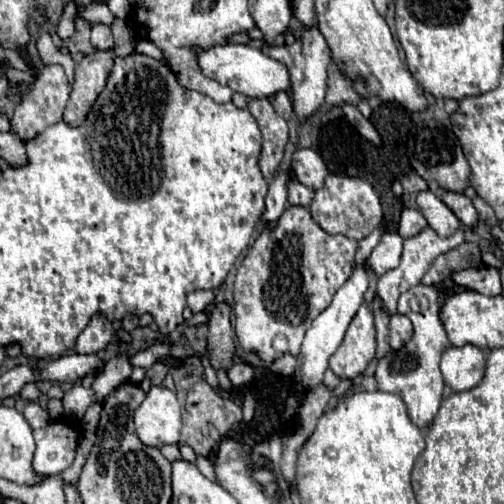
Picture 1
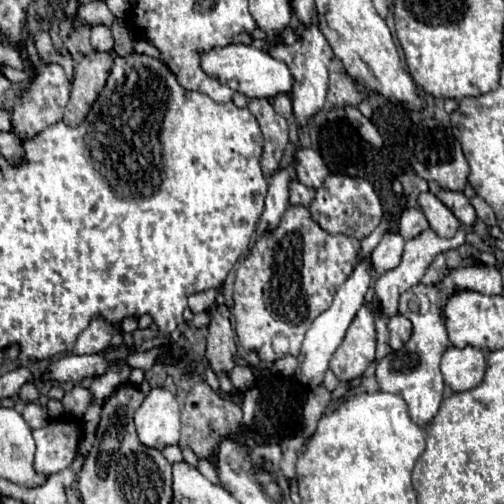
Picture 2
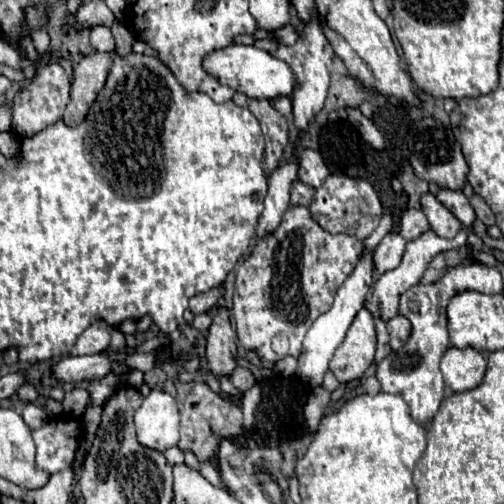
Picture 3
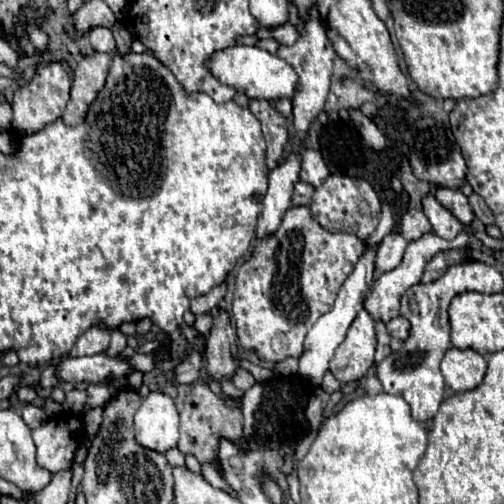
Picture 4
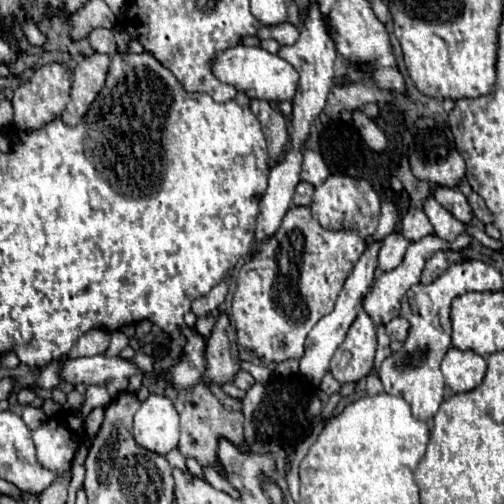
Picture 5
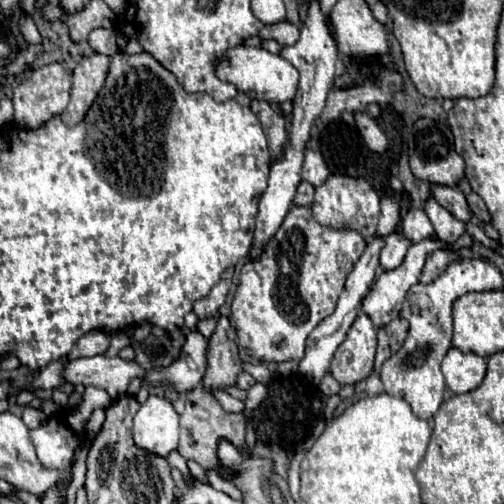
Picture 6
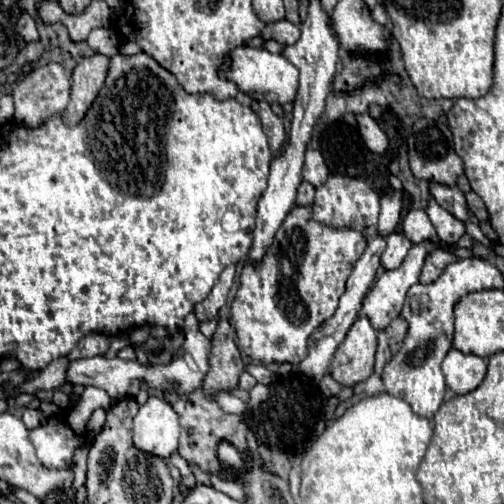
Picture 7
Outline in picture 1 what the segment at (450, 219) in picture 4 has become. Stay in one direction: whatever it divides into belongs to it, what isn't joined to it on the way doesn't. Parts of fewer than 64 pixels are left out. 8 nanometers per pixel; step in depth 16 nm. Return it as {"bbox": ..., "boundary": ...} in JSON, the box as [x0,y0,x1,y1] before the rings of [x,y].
{"bbox":[418,190,460,236],"boundary":[[[430,190],[426,192],[420,192],[418,194],[418,206],[420,206],[420,212],[424,214],[424,218],[428,220],[430,228],[438,234],[438,236],[452,236],[458,228],[460,228],[460,220],[452,214],[452,210],[436,196],[432,194]]]}

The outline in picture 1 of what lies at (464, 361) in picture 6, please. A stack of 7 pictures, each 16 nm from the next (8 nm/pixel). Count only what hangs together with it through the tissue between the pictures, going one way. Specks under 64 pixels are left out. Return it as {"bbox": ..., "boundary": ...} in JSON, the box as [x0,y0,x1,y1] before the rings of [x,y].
{"bbox":[440,344,486,392],"boundary":[[[470,344],[464,348],[450,346],[442,356],[440,370],[442,370],[444,382],[454,392],[464,392],[480,384],[486,370],[486,358],[484,358],[484,352],[476,346],[470,346]]]}

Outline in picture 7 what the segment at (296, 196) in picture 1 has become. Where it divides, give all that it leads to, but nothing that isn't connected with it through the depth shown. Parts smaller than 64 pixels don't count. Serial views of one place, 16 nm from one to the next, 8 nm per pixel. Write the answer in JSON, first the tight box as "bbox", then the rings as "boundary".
{"bbox":[296,182,314,206],"boundary":[[[302,182],[300,188],[298,188],[298,198],[296,198],[296,204],[300,206],[310,206],[314,202],[314,186],[310,182]]]}

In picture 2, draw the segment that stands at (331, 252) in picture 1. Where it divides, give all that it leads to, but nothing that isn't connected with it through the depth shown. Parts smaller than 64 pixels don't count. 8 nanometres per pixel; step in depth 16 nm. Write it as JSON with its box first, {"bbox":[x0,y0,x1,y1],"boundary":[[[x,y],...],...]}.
{"bbox":[232,206,360,362],"boundary":[[[288,206],[276,230],[260,236],[250,250],[248,258],[240,264],[236,272],[234,286],[234,306],[232,314],[236,320],[238,342],[244,350],[252,350],[264,362],[276,362],[284,356],[298,356],[302,348],[304,334],[318,314],[330,308],[334,300],[334,290],[338,290],[344,280],[352,274],[358,264],[360,242],[346,234],[326,234],[312,218],[304,206]]]}

